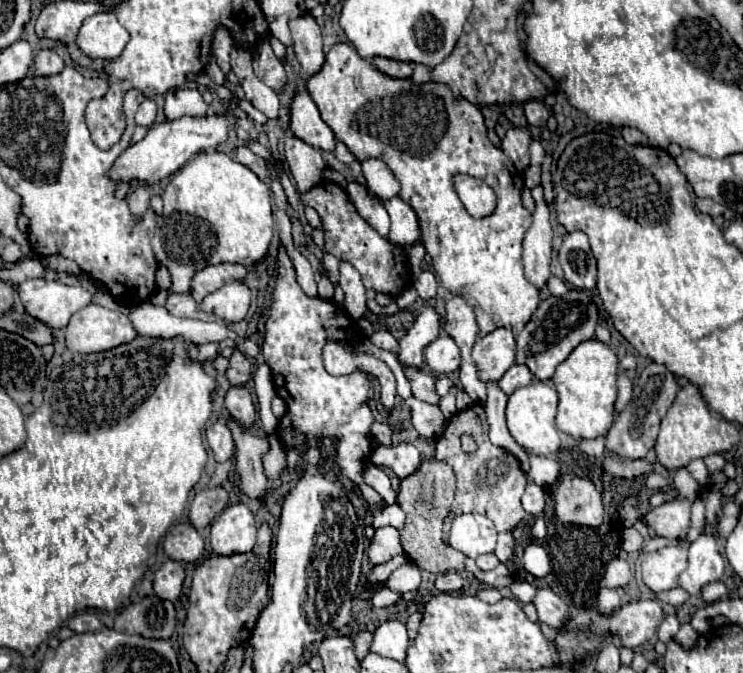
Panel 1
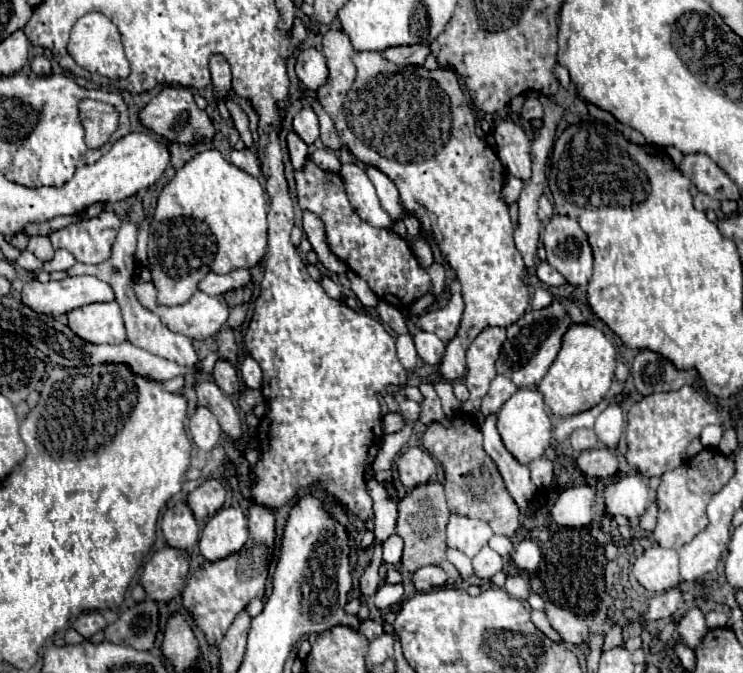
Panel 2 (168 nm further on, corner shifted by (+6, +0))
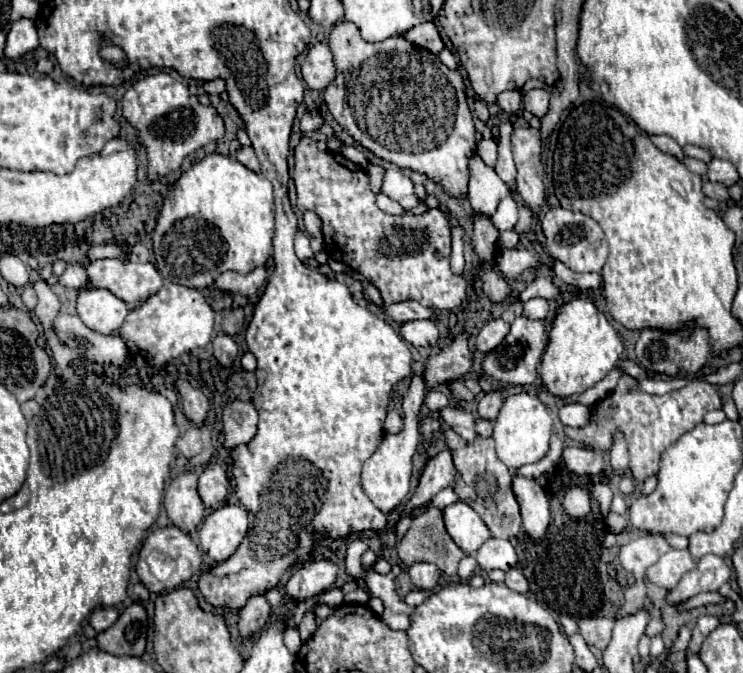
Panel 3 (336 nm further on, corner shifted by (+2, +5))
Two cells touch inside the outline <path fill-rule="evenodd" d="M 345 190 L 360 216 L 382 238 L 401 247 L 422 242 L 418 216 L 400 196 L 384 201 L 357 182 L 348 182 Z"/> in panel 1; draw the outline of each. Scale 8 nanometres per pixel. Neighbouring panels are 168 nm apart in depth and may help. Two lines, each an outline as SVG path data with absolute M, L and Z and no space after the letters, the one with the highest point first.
M348 182L345 190L360 216L363 217L382 238L389 238L391 222L386 209L379 203L379 198L374 196L367 187L357 182Z
M394 196L387 201L379 199L390 218L389 241L397 246L415 245L422 242L422 231L418 216L408 203Z

